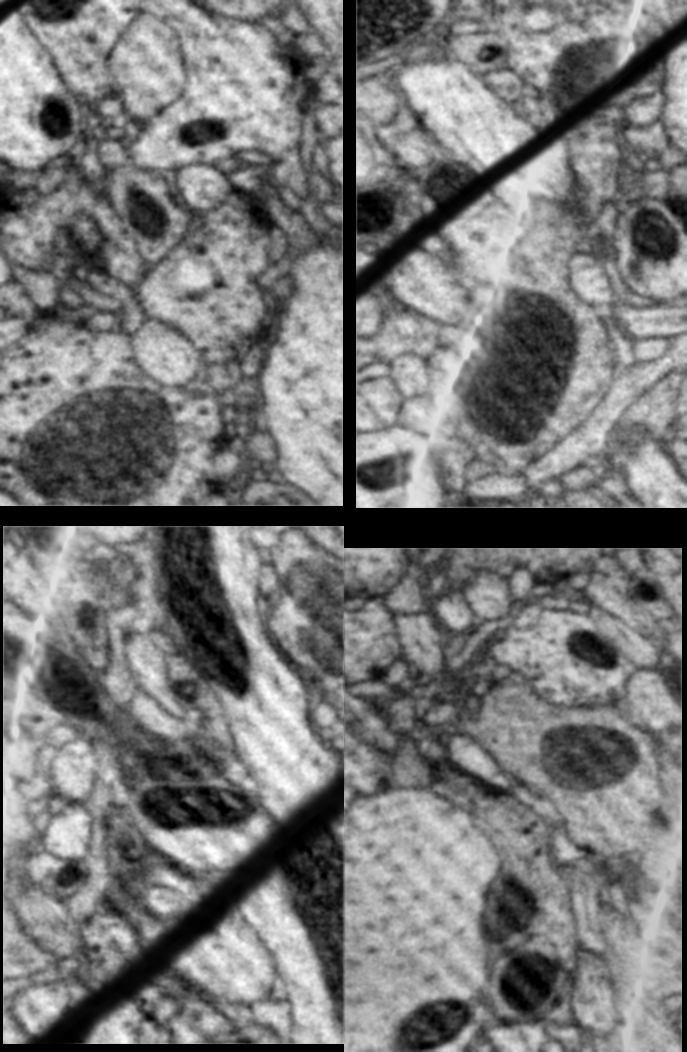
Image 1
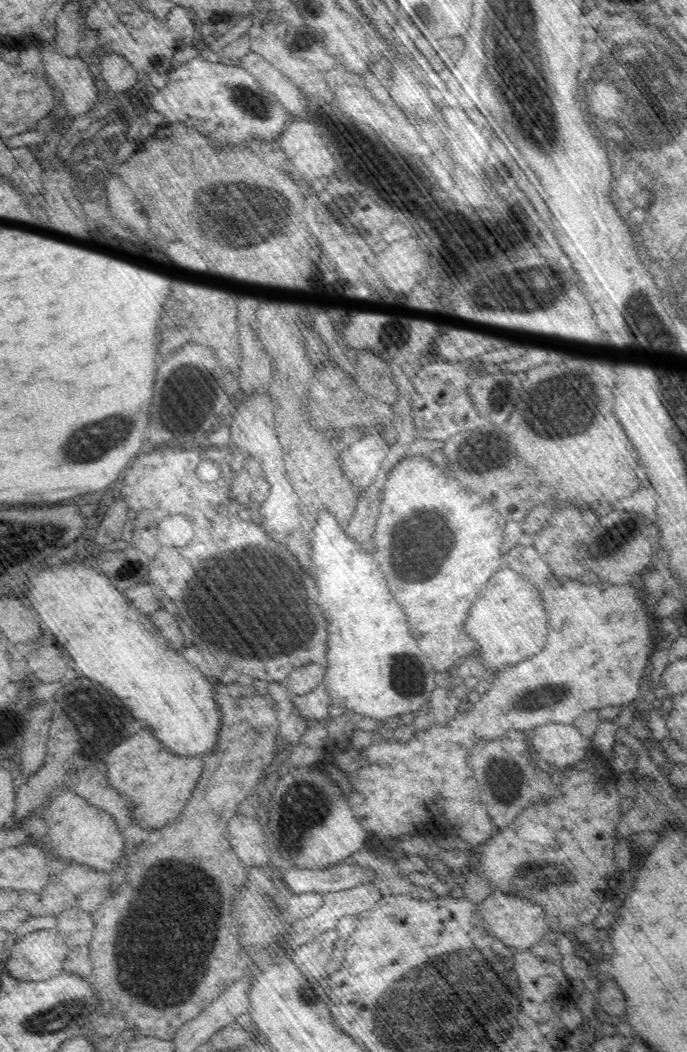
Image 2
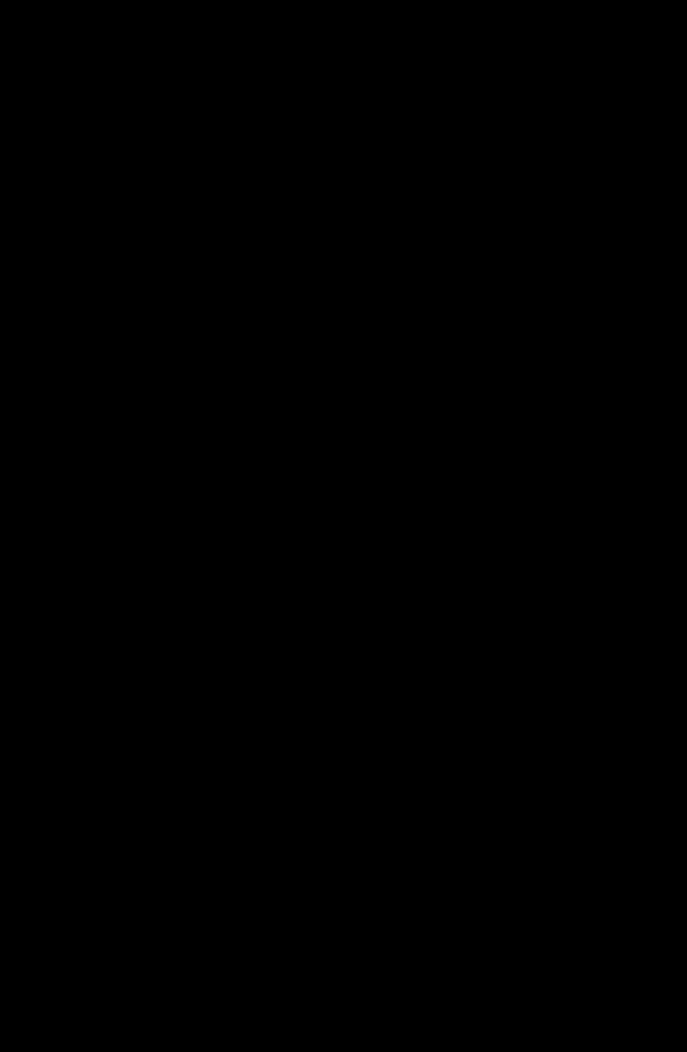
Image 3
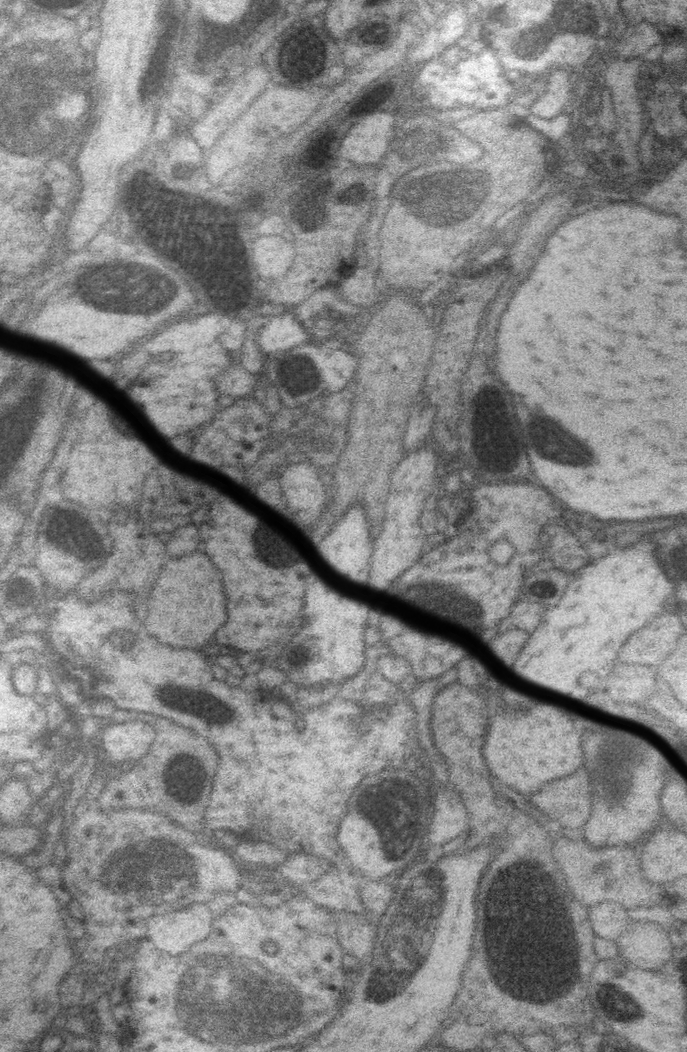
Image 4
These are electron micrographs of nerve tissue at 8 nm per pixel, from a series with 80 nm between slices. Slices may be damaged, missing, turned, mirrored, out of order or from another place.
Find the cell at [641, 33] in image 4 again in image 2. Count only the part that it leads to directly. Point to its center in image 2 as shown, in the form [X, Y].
[72, 77]

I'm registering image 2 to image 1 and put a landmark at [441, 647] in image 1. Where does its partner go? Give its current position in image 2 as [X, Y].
[100, 99]

